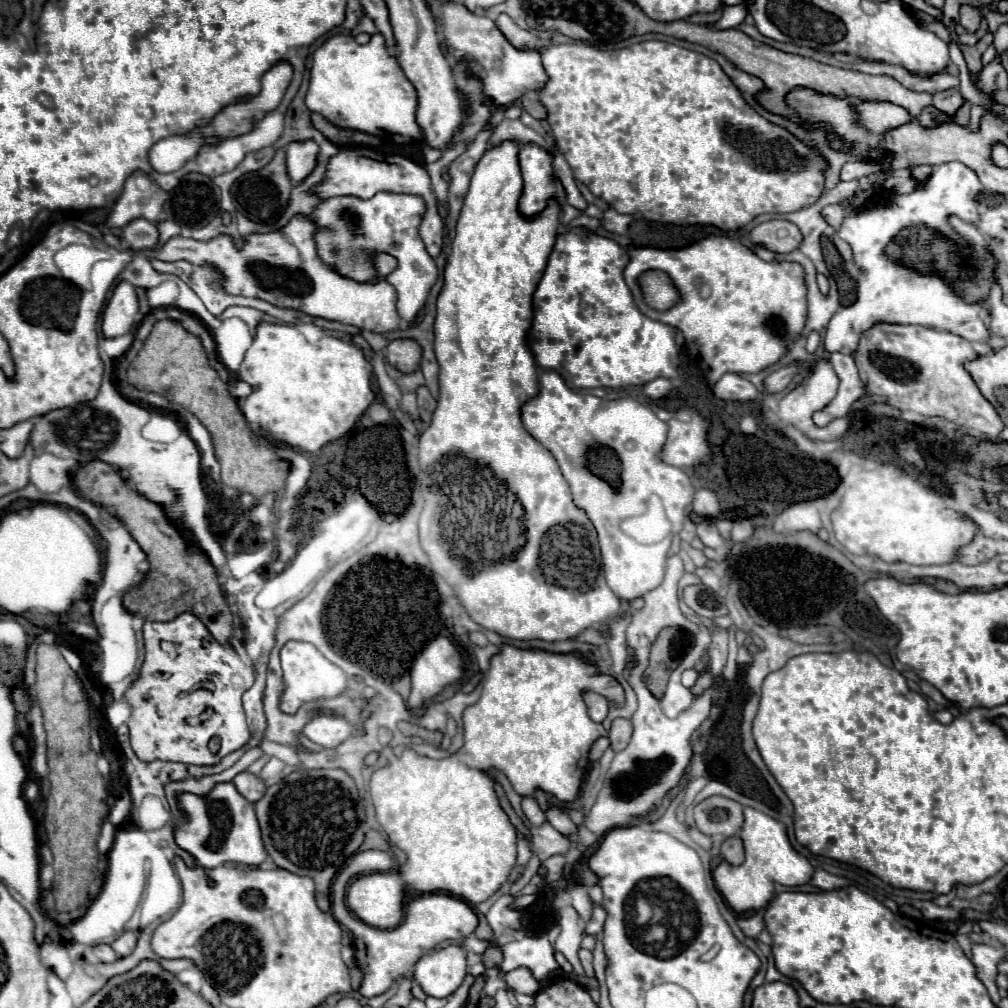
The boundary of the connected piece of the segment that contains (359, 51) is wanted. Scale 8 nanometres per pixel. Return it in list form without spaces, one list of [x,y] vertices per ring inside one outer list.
[[[350,34],[328,38],[312,56],[306,106],[338,128],[360,130],[400,144],[420,142],[412,84],[408,84],[396,56],[384,46],[384,36],[380,34],[374,34],[364,46]]]

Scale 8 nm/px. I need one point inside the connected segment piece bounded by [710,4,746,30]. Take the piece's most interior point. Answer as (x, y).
(733, 15)

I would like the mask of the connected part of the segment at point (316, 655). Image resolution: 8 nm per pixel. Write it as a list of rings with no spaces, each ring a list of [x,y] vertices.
[[[290,640],[280,650],[280,662],[284,672],[284,690],[280,694],[280,710],[284,714],[296,714],[304,702],[316,702],[340,696],[348,688],[348,674],[336,664],[326,660],[318,648],[308,642]]]

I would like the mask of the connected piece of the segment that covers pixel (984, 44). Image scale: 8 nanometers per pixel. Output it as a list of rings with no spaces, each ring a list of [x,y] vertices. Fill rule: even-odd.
[[[986,32],[986,34],[980,38],[980,42],[978,42],[976,46],[964,46],[964,44],[958,44],[960,50],[962,50],[962,56],[964,56],[966,64],[968,64],[968,70],[970,70],[972,74],[976,74],[976,76],[980,74],[980,70],[982,70],[980,56],[982,56],[982,52],[992,44],[992,40],[994,40],[992,32]]]

